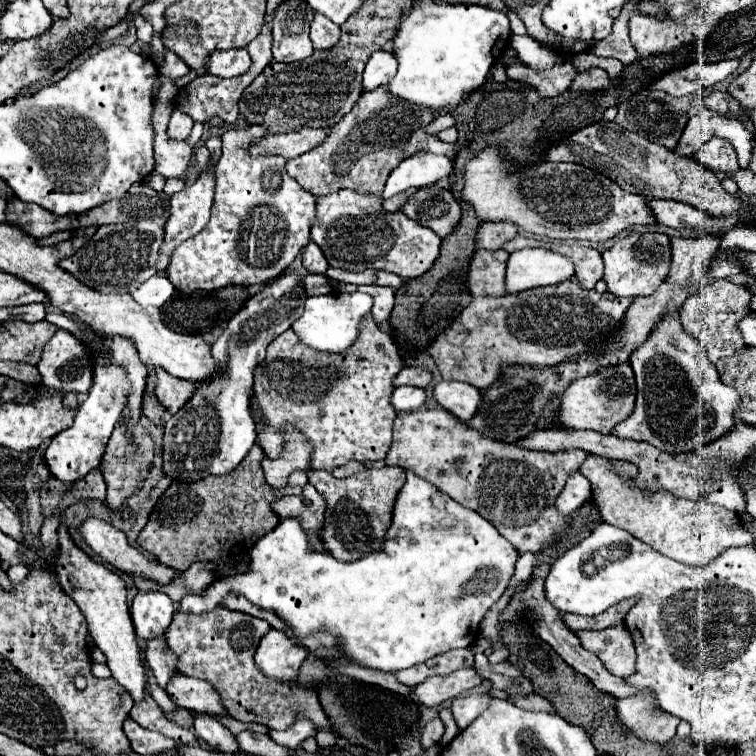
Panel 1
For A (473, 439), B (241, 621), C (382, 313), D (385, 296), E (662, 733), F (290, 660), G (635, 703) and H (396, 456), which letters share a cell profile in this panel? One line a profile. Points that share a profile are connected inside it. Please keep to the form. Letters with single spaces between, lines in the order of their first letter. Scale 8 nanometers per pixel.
A H
B
C D
E G
F

